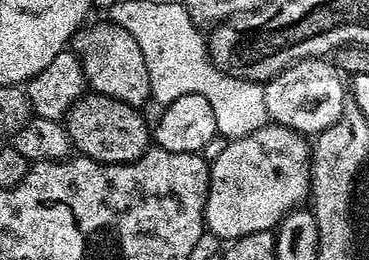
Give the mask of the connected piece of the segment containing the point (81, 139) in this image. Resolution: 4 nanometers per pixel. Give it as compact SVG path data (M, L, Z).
M86 93L69 110L63 126L69 135L72 148L82 158L99 161L101 164L125 164L138 160L151 145L151 129L149 125L145 125L141 114L138 108L123 101L115 101L106 95Z

